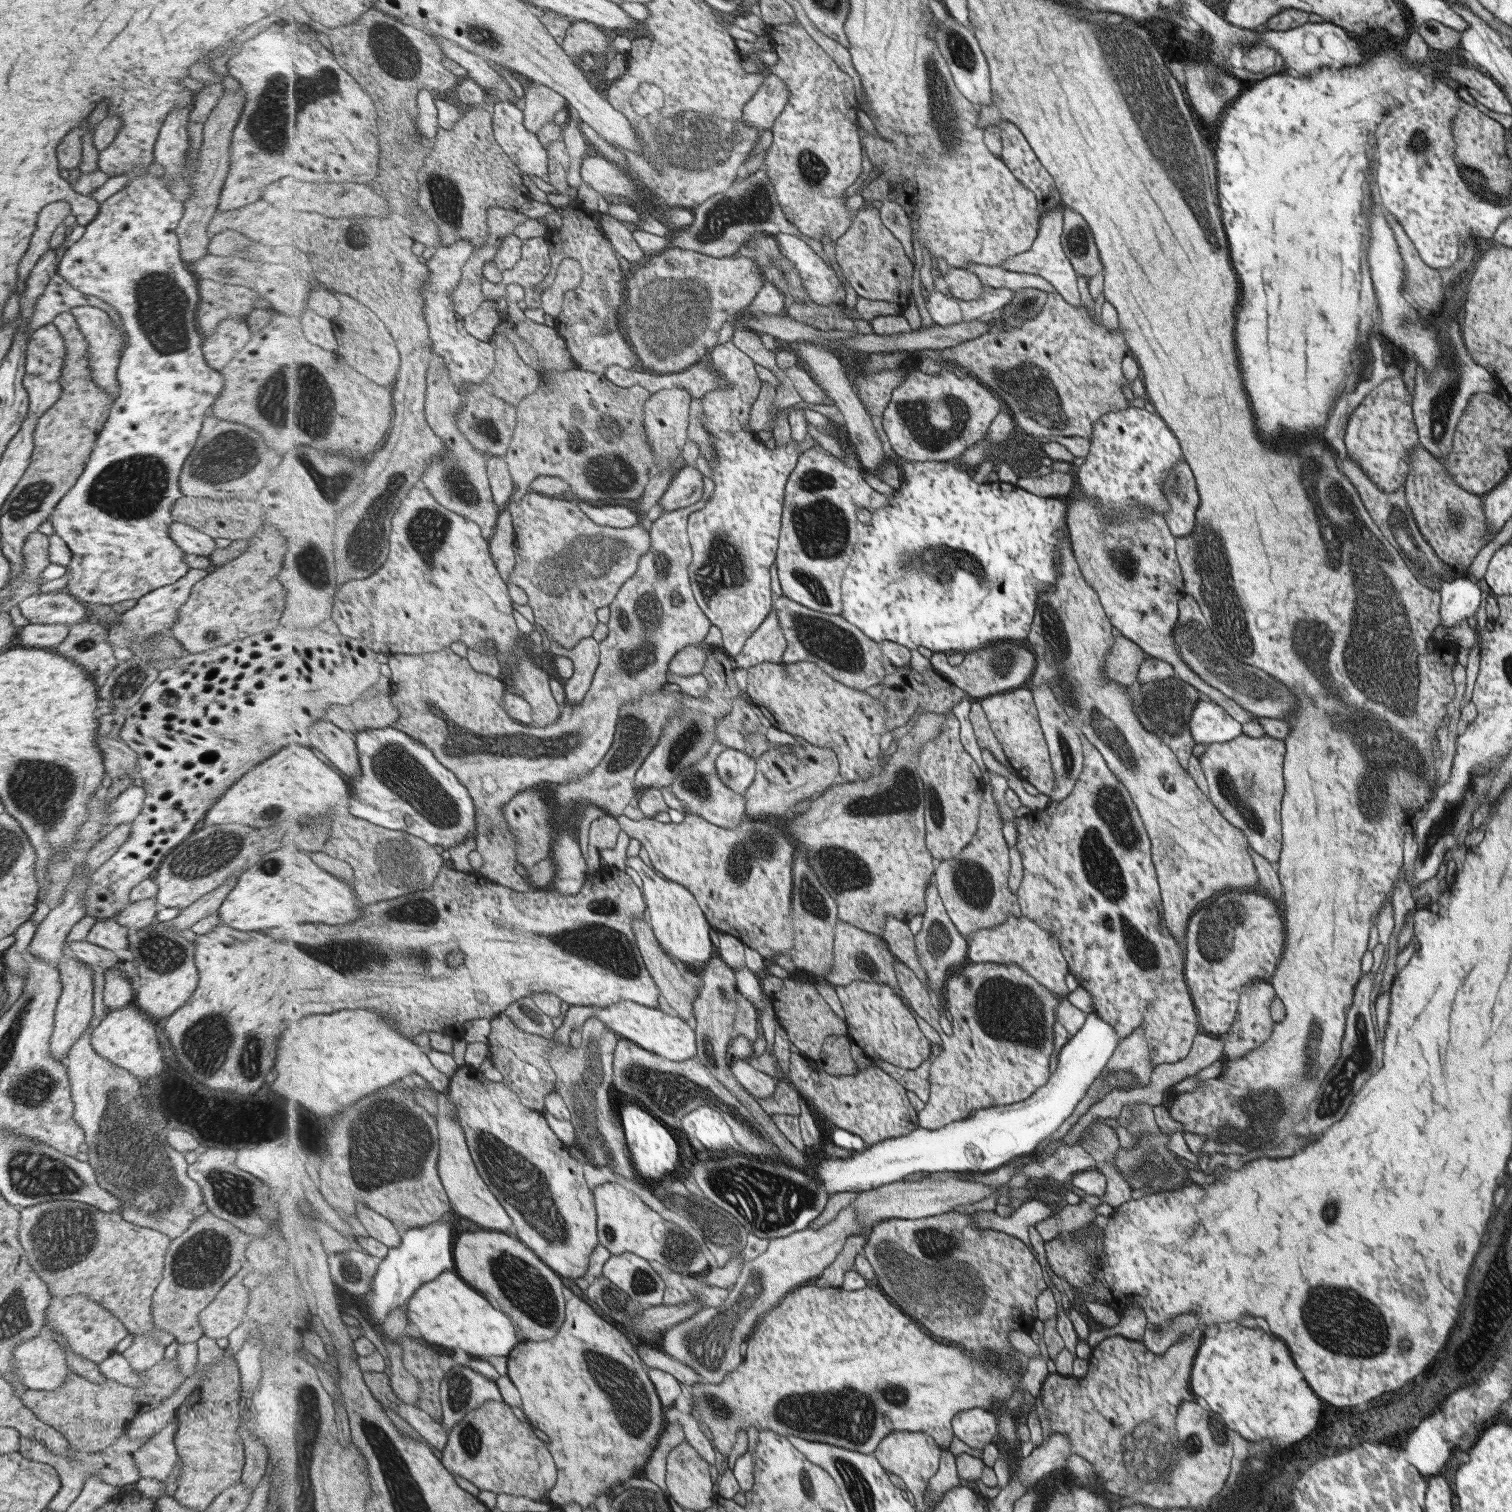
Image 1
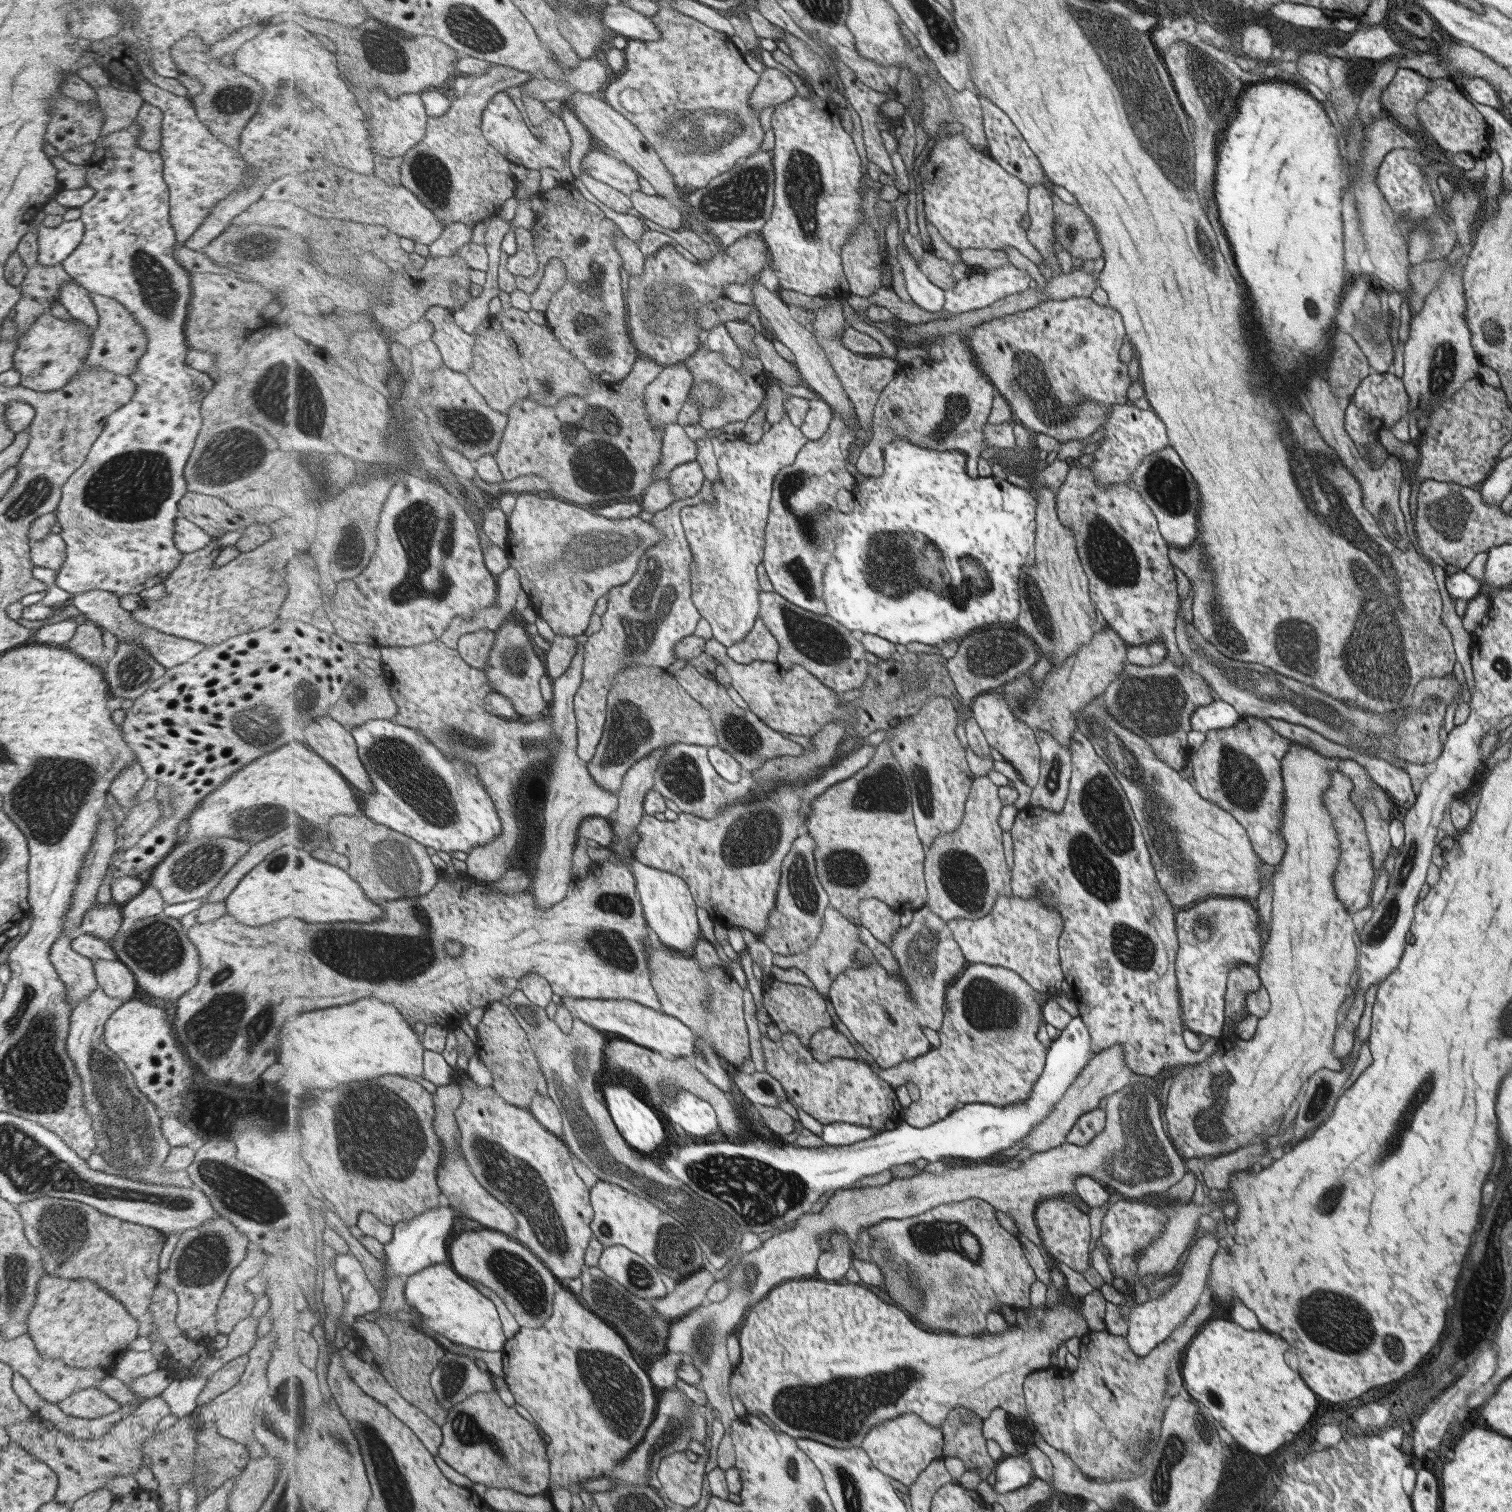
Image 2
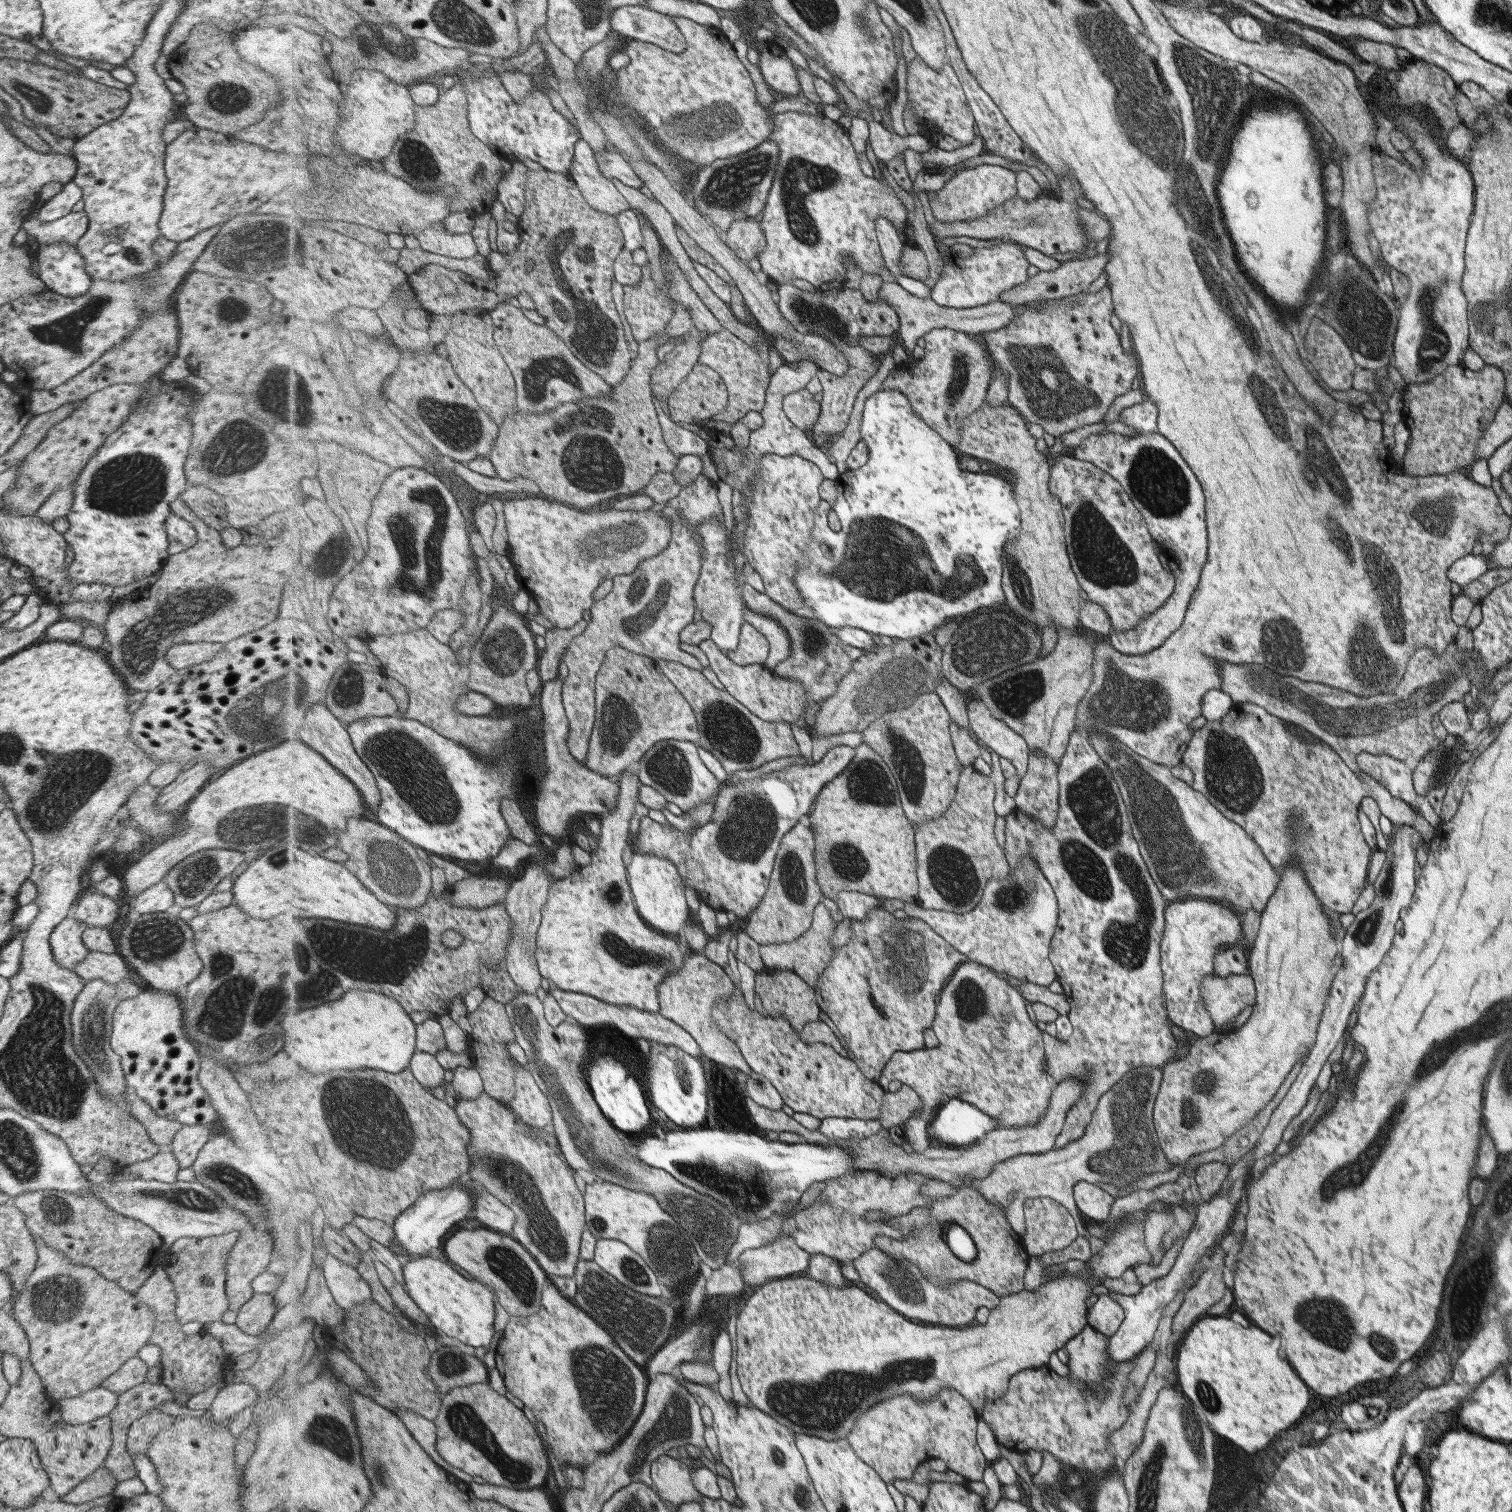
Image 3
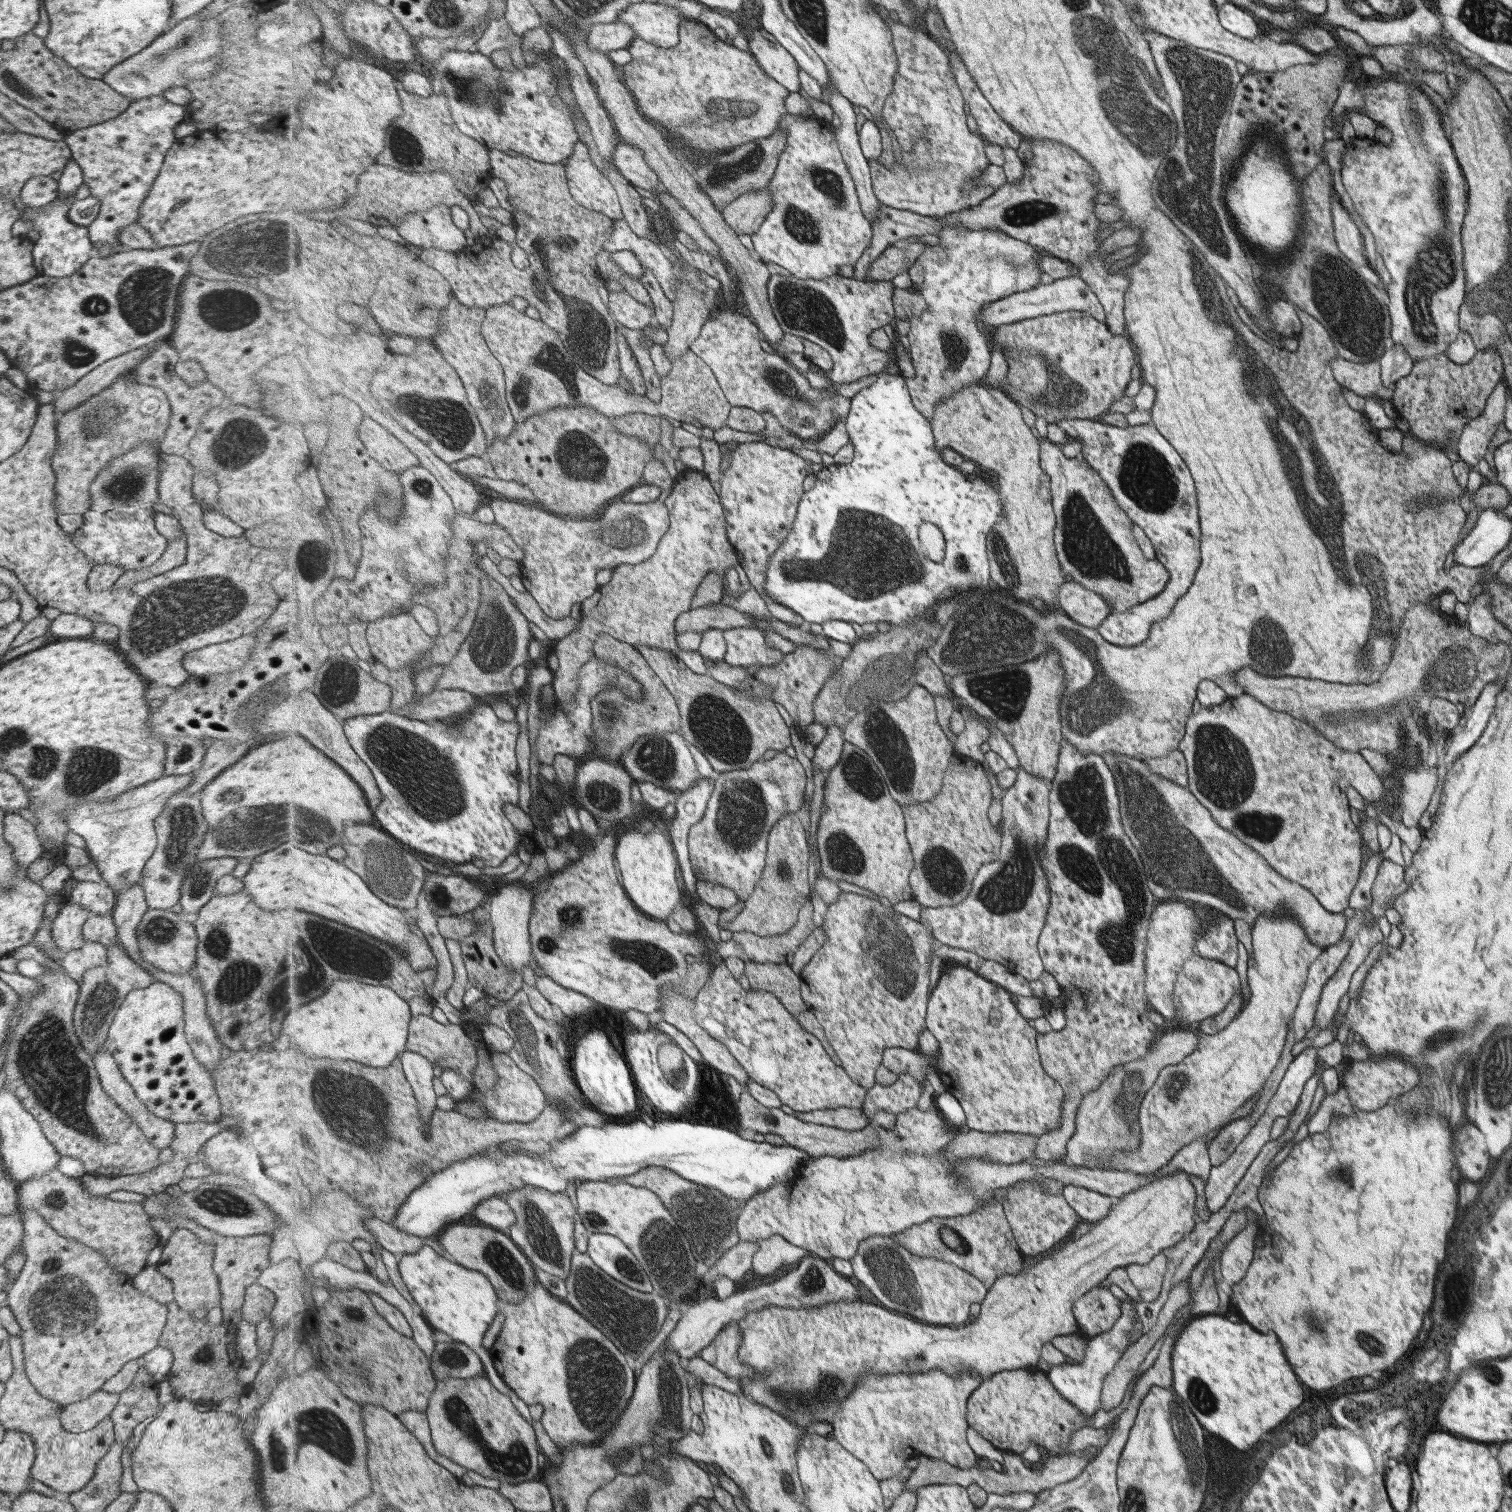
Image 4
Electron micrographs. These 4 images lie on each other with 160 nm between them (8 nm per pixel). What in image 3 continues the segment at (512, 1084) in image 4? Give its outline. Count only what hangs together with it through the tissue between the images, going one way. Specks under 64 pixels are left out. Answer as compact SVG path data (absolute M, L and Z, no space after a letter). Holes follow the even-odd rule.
M521 1062L518 1063L516 1087L515 1098L507 1102L507 1106L531 1127L550 1128L553 1122L553 1110L549 1098L541 1092L535 1078Z

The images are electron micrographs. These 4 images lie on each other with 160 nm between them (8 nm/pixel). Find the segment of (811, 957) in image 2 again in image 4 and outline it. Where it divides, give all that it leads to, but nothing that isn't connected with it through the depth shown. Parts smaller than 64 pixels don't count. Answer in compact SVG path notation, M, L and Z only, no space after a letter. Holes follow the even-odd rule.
M809 901L801 909L797 924L787 934L759 936L753 932L733 932L732 938L755 962L789 963L791 955L817 930L813 914L815 906Z

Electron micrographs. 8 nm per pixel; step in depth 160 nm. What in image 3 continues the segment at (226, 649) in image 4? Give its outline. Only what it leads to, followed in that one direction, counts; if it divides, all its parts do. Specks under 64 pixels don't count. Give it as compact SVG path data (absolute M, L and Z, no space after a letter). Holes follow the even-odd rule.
M195 641L194 643L175 643L167 647L166 663L174 669L187 668L209 660L222 649L222 643Z

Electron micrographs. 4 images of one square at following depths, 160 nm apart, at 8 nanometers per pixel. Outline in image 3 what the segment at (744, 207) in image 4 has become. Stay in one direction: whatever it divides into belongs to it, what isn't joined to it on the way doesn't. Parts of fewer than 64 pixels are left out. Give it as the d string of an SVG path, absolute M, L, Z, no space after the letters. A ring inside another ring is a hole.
M750 216L735 221L725 238L725 243L745 262L758 258L767 249L761 217Z

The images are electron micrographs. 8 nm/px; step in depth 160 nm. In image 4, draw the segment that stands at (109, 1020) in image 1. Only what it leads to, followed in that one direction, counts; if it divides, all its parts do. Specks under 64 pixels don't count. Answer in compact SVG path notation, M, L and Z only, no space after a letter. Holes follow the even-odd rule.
M153 980L146 988L127 993L108 1025L104 1048L110 1053L135 1096L156 1117L172 1123L223 1122L221 1104L210 1073L195 1060L184 1035L184 998L167 984Z

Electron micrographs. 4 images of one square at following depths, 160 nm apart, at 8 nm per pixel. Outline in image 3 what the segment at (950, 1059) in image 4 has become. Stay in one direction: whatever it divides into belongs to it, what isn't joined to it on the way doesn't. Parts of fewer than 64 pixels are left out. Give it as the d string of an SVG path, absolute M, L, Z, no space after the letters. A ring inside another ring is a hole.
M969 960L959 964L943 989L938 1019L932 1026L940 1045L896 1052L879 1083L886 1091L894 1080L912 1086L923 1099L922 1110L914 1114L917 1118L921 1114L931 1114L933 1118L944 1103L955 1098L975 1104L998 1122L997 1128L1034 1125L1045 1114L1052 1092L1047 1076L1041 1074L1041 1032L1029 1020L1023 999L1014 985L989 967Z

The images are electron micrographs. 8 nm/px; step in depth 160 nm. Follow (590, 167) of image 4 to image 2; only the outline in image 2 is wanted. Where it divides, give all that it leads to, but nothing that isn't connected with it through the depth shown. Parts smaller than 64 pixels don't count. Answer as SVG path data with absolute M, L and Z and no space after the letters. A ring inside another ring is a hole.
M584 168L580 169L579 179L599 202L609 205L617 212L627 214L634 207L632 198L629 195L587 174Z

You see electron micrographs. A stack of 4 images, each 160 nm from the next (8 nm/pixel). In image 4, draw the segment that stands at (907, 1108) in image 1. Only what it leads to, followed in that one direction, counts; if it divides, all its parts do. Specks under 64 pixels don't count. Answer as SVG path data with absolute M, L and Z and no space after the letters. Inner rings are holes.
M721 961L713 969L709 982L695 998L694 1014L698 1023L713 1037L729 1047L733 1056L745 1067L751 1079L774 1090L784 1105L799 1112L836 1108L863 1108L868 1088L858 1085L849 1073L828 1052L822 1040L802 1027L797 1017L775 994L751 989L747 992L732 970Z

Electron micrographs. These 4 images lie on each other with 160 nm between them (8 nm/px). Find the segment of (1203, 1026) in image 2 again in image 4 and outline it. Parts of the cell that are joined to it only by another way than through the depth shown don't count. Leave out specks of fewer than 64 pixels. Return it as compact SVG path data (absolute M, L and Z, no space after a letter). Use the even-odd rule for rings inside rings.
M1158 901L1151 911L1147 927L1146 980L1143 992L1151 1010L1166 1018L1168 1022L1174 1020L1174 1016L1176 1016L1176 1008L1171 1002L1171 993L1177 982L1177 974L1190 955L1197 953L1194 948L1195 941L1202 931L1201 918L1195 916L1193 908L1184 904L1183 901Z

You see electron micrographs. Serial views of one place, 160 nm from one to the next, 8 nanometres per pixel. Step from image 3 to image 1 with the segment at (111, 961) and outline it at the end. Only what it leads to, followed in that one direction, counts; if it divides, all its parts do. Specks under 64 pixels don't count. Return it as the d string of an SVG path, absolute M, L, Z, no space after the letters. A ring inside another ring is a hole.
M112 967L101 971L103 974L103 985L101 986L103 1004L108 1010L117 1010L132 1003L134 988L128 978L116 972Z

